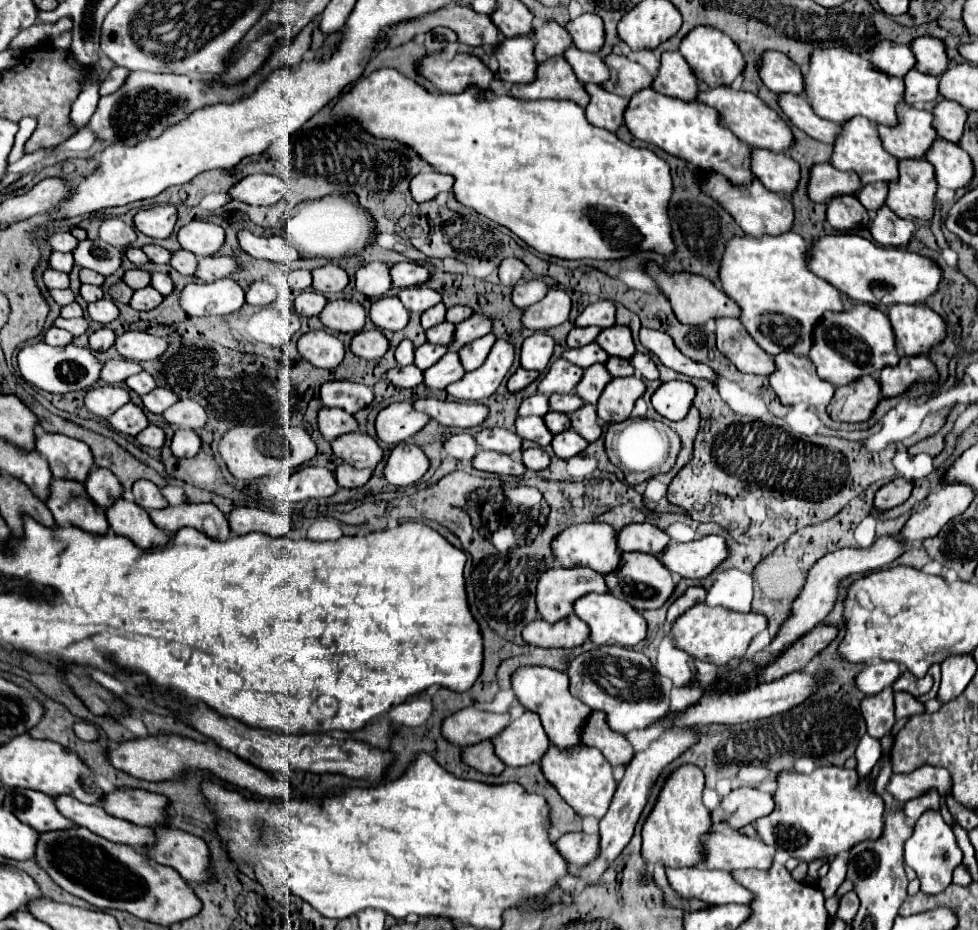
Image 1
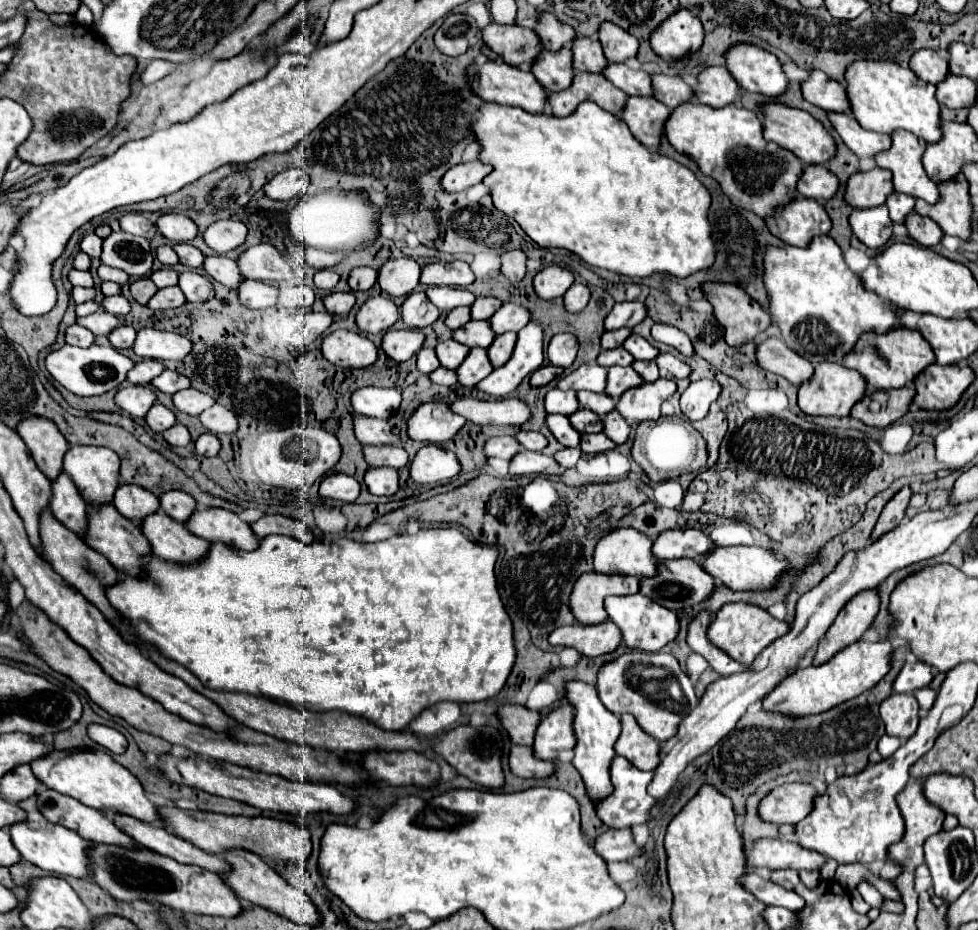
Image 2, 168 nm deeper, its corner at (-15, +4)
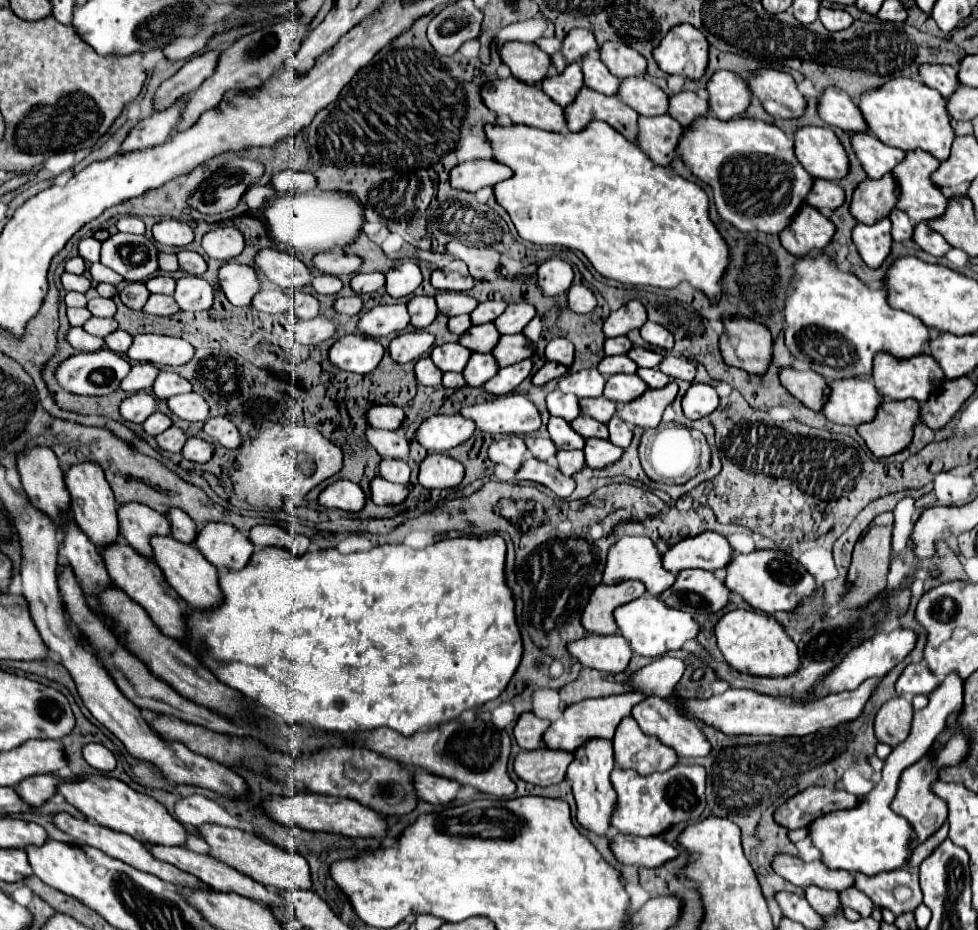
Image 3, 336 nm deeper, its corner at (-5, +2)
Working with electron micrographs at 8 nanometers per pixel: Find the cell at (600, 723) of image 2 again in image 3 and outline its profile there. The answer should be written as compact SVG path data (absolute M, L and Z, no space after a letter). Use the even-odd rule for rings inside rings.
M589 738L583 746L573 752L573 762L567 768L567 778L573 786L573 796L577 800L577 822L597 834L607 834L609 814L615 806L615 790L611 786L609 774L613 770L613 742L605 738Z

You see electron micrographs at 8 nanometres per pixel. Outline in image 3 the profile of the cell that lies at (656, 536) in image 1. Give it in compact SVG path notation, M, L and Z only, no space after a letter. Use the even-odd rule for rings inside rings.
M703 532L693 538L683 538L663 552L663 568L677 574L685 568L723 570L733 558L733 548L717 532Z

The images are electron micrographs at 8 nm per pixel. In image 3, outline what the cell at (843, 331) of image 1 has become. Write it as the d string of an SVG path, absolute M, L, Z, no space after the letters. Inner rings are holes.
M881 352L875 354L873 358L873 372L871 378L875 382L877 392L885 398L885 400L905 400L905 398L915 398L919 402L925 402L929 398L929 392L933 392L933 388L945 378L939 364L935 362L935 358L931 358L929 354L917 354L915 358L905 358L905 360L897 360L895 356Z

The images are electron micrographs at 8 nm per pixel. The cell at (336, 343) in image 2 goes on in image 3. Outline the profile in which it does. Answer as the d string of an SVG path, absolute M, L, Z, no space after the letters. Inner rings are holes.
M361 334L343 336L329 348L331 364L355 374L369 374L369 370L375 370L383 354L385 348L381 344Z

